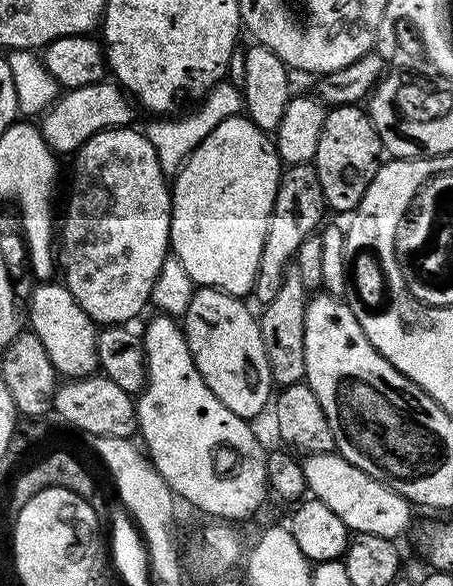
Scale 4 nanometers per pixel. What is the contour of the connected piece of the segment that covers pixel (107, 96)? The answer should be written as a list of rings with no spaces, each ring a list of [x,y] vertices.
[[[100,82],[64,91],[55,103],[42,113],[41,131],[47,145],[56,154],[74,154],[93,134],[106,128],[126,128],[137,113],[130,96],[114,82]]]

